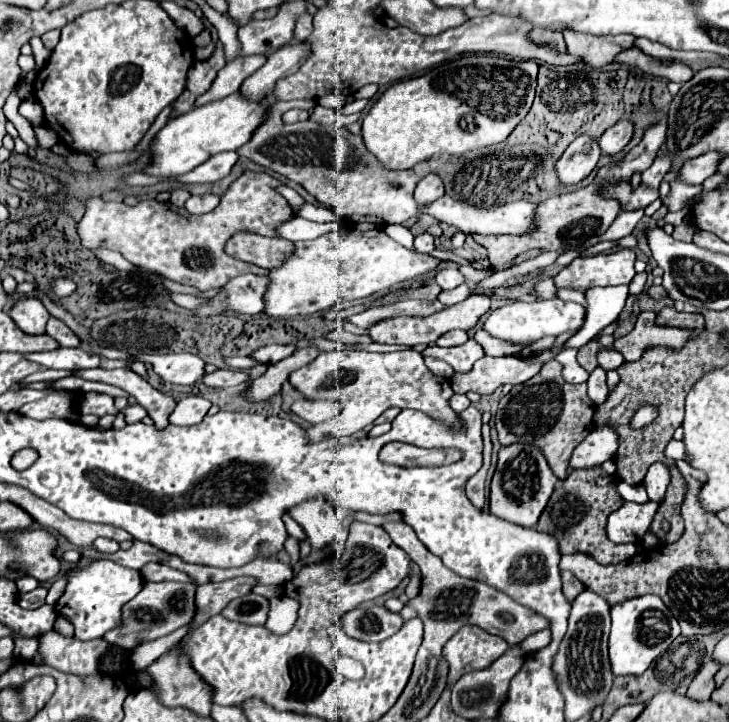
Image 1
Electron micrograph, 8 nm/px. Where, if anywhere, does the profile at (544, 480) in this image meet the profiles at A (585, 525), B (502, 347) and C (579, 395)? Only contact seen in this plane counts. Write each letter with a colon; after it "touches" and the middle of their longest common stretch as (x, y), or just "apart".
A: touches (546, 504)
B: apart
C: touches (540, 452)

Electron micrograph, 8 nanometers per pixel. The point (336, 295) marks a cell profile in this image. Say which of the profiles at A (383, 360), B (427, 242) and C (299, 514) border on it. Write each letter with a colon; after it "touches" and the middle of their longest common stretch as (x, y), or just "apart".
A: apart
B: touches (422, 253)
C: apart

